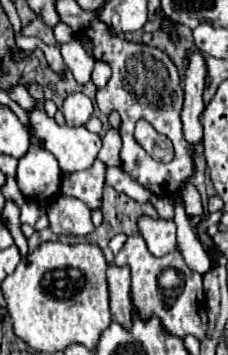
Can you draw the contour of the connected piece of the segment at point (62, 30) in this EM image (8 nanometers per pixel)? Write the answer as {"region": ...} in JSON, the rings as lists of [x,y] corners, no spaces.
{"region":[[[58,23],[58,25],[54,27],[54,35],[56,35],[56,41],[58,41],[60,45],[74,39],[74,31],[72,31],[68,25],[64,25],[64,23]]]}

